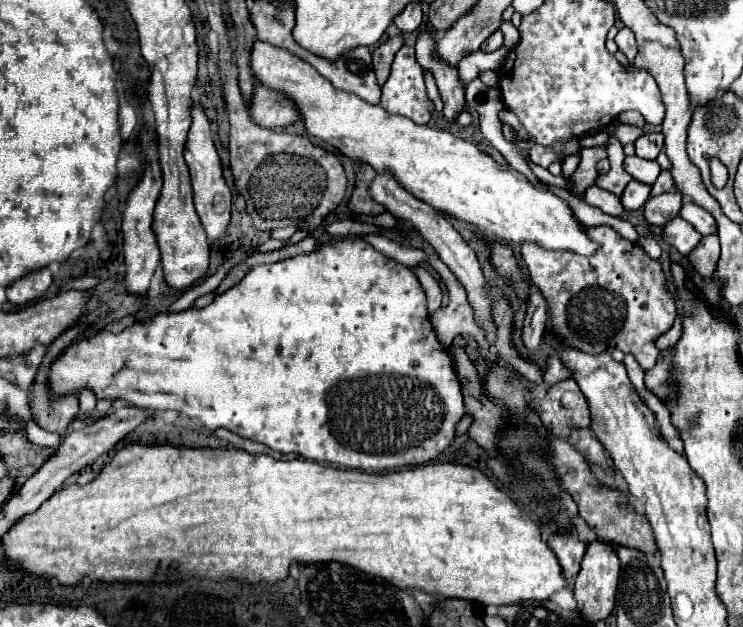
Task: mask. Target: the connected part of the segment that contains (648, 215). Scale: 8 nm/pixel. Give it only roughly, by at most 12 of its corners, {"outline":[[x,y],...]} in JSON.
{"outline":[[681,193],[649,197],[643,217],[663,225],[679,215]]}

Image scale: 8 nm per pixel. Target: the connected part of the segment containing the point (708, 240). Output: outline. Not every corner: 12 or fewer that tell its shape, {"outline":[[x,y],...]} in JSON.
{"outline":[[717,235],[703,237],[687,255],[703,277],[715,273],[719,259]]}

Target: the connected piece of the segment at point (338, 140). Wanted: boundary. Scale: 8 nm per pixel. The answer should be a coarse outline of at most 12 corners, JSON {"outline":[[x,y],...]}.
{"outline":[[255,41],[309,135],[437,211],[591,257],[567,201],[445,129],[387,115]]}

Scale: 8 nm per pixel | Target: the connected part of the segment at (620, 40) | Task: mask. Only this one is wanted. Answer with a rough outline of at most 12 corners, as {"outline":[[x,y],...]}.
{"outline":[[627,27],[617,33],[615,43],[625,55],[637,53],[637,41]]}

